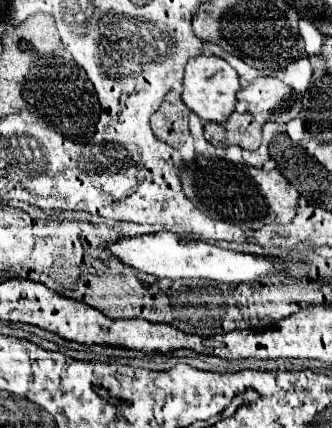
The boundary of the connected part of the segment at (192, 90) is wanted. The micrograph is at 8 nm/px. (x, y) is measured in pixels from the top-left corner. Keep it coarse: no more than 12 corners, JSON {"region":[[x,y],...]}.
{"region":[[192,57],[182,101],[204,121],[230,117],[238,73],[220,57]]}

